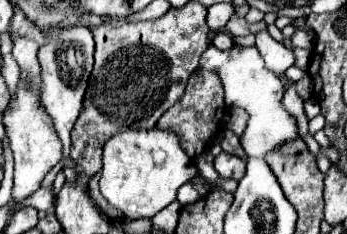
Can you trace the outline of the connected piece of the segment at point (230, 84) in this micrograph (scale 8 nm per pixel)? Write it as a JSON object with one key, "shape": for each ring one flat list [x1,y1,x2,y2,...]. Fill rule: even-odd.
{"shape":[[233,44,229,50,219,50,215,46,209,46,201,56,199,68,217,72,225,88,227,106,241,106,249,112,249,122,241,136,241,146,249,156,263,158,267,152,271,152,271,148,277,148,279,144,299,136,295,118,287,110,281,108,283,86,279,78,263,66,263,58,257,46]]}

